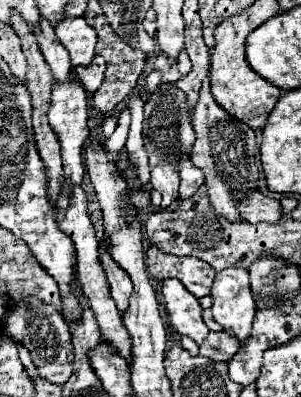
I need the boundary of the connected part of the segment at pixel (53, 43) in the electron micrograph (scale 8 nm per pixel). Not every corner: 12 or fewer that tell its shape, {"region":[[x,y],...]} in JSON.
{"region":[[40,17],[36,41],[56,81],[72,73],[70,57],[50,21]]}

